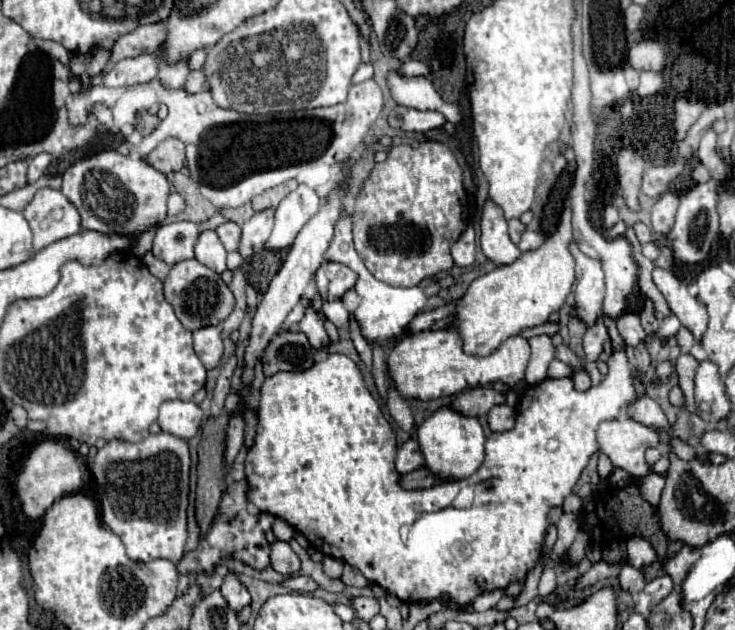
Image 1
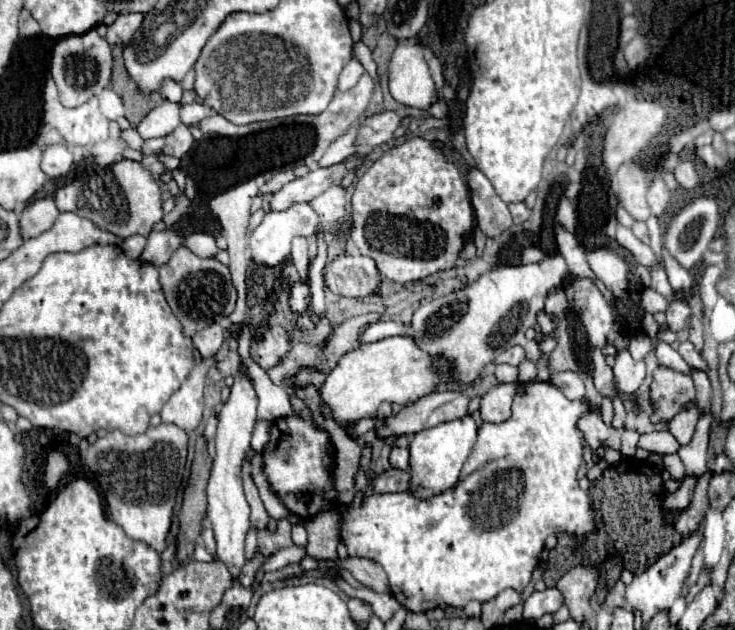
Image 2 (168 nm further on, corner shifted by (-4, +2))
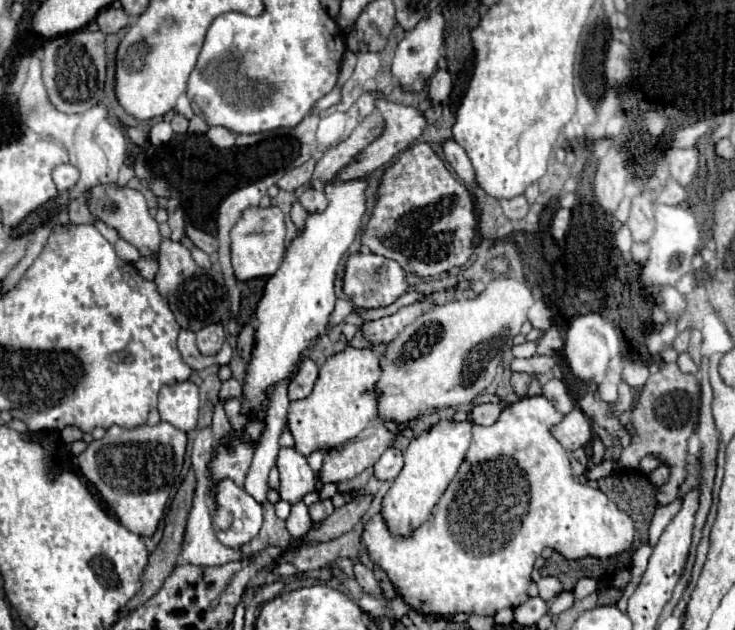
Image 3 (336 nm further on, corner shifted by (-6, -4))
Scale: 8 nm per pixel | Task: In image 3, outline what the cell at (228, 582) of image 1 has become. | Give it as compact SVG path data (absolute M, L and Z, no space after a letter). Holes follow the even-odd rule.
M223 480L217 486L213 526L217 538L225 546L241 548L245 542L257 536L263 524L261 504L245 492L245 488L235 486L231 480Z

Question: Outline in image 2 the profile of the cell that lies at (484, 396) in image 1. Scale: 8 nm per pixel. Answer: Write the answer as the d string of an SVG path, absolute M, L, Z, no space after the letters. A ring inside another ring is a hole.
M433 392L411 406L405 406L397 416L387 418L379 430L383 438L391 434L415 434L441 422L457 420L469 414L469 396L463 392Z

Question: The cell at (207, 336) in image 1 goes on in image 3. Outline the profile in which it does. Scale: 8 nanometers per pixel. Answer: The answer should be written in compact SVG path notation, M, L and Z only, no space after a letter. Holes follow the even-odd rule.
M207 324L197 332L197 348L205 356L215 356L225 342L225 332L221 324Z

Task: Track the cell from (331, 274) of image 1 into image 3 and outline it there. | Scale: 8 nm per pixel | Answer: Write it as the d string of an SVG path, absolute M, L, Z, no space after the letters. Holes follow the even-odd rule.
M357 252L347 258L347 272L343 276L343 292L357 308L389 306L407 292L409 284L407 284L405 276L407 276L405 270L395 260L387 260L387 258L371 254L371 252L367 252L367 254Z

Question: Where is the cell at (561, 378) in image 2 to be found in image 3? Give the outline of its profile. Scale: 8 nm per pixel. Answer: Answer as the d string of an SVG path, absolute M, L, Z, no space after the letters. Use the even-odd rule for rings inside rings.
M549 380L547 384L543 384L543 392L541 392L553 406L557 412L561 414L569 414L575 404L567 392L567 386L563 384L563 380Z

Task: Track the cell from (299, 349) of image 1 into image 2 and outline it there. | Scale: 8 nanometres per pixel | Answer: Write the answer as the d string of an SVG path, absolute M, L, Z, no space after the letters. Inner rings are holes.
M261 326L255 328L263 334L259 344L251 344L251 358L263 368L269 370L277 366L291 352L291 338L283 326Z

